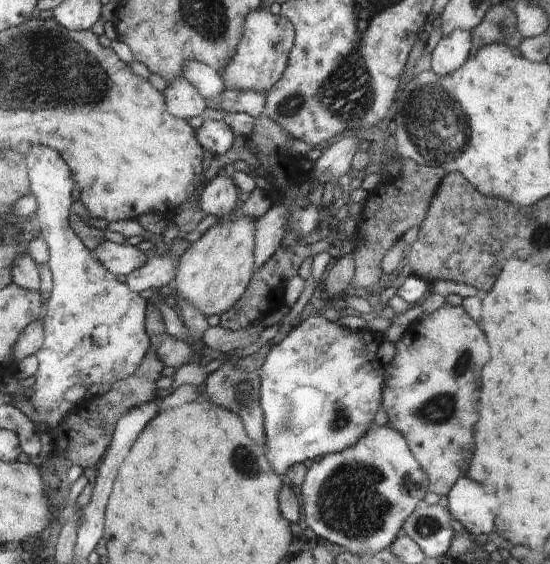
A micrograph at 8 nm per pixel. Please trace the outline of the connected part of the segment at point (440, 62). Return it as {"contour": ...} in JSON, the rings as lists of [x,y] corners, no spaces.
{"contour":[[[454,30],[442,36],[431,51],[431,70],[438,75],[448,75],[458,70],[470,57],[471,32]]]}

